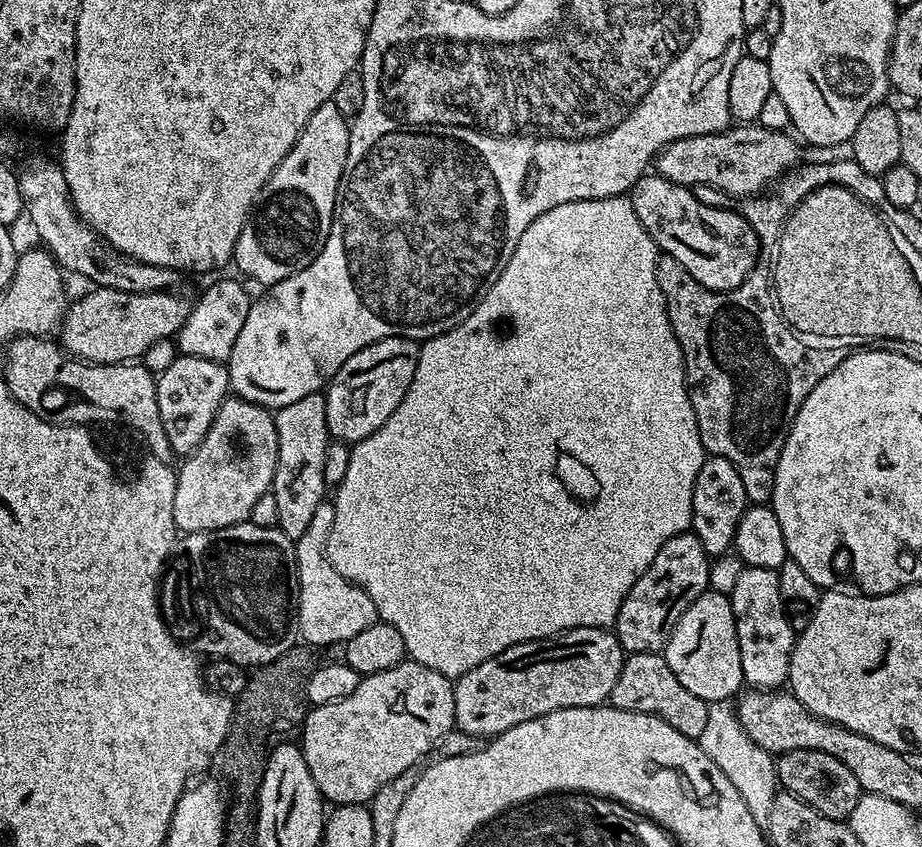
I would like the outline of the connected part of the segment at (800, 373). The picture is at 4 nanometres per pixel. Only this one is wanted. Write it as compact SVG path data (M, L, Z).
M663 254L656 257L656 273L670 326L682 350L684 380L688 383L688 397L694 406L704 451L734 462L738 474L742 474L742 486L746 486L749 501L768 504L772 499L780 451L790 434L798 405L814 390L817 382L844 361L846 353L842 348L818 350L806 346L783 319L772 320L774 296L771 291L755 292L744 286L733 292L711 292L688 273L686 266Z

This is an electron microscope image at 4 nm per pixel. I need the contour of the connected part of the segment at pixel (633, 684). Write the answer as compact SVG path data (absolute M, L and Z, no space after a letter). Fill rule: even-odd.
M633 652L625 659L622 670L618 674L618 682L614 682L610 704L611 707L620 708L623 712L641 712L647 716L662 718L667 724L674 726L678 734L699 741L702 730L706 727L709 701L698 698L698 694L690 694L690 690L686 690L686 686L682 686L682 682L674 678L674 670L670 670L670 666L665 662L661 653Z

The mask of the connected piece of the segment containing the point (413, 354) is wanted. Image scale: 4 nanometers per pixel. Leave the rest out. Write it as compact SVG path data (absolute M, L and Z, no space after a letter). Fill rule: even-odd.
M391 336L358 350L358 354L350 354L338 374L328 381L324 392L329 437L349 446L370 438L370 434L398 410L398 402L406 398L406 390L410 390L410 382L414 382L414 370L418 370L419 353L417 341Z

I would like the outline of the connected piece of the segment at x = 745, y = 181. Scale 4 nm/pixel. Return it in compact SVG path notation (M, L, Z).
M732 126L722 132L678 138L656 153L654 172L655 175L666 178L675 184L681 184L684 188L695 189L696 185L705 184L714 186L719 192L725 192L730 198L752 198L763 193L760 191L767 184L774 183L773 185L775 185L785 173L797 167L796 159L800 156L801 145L791 135L789 135L790 137L788 135L787 131L775 132L759 126Z

